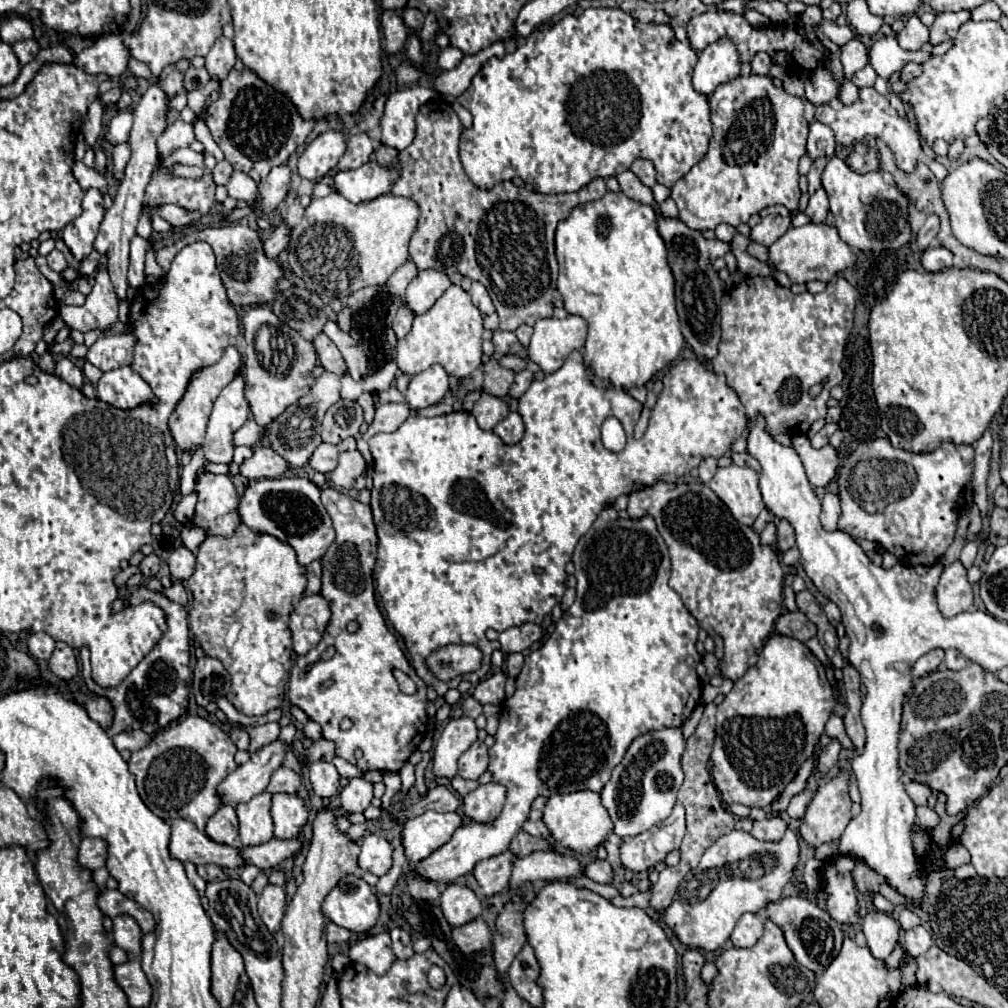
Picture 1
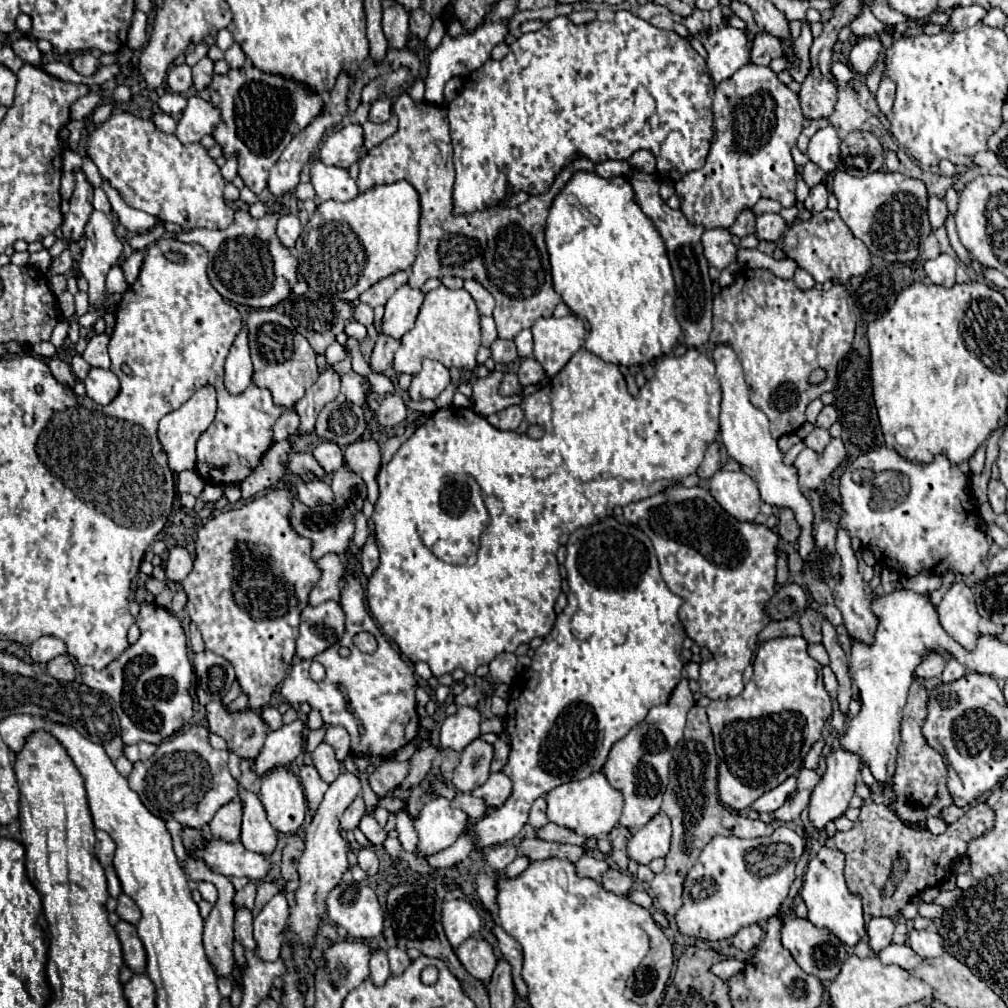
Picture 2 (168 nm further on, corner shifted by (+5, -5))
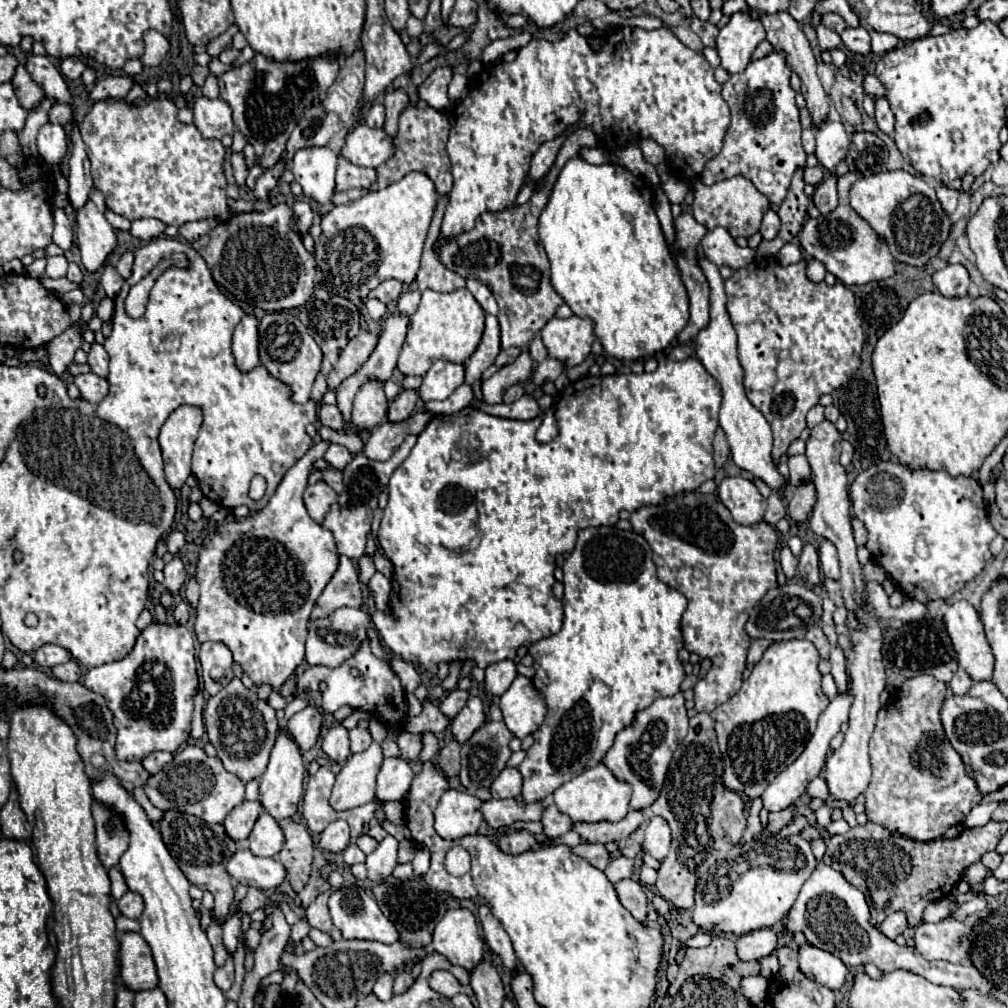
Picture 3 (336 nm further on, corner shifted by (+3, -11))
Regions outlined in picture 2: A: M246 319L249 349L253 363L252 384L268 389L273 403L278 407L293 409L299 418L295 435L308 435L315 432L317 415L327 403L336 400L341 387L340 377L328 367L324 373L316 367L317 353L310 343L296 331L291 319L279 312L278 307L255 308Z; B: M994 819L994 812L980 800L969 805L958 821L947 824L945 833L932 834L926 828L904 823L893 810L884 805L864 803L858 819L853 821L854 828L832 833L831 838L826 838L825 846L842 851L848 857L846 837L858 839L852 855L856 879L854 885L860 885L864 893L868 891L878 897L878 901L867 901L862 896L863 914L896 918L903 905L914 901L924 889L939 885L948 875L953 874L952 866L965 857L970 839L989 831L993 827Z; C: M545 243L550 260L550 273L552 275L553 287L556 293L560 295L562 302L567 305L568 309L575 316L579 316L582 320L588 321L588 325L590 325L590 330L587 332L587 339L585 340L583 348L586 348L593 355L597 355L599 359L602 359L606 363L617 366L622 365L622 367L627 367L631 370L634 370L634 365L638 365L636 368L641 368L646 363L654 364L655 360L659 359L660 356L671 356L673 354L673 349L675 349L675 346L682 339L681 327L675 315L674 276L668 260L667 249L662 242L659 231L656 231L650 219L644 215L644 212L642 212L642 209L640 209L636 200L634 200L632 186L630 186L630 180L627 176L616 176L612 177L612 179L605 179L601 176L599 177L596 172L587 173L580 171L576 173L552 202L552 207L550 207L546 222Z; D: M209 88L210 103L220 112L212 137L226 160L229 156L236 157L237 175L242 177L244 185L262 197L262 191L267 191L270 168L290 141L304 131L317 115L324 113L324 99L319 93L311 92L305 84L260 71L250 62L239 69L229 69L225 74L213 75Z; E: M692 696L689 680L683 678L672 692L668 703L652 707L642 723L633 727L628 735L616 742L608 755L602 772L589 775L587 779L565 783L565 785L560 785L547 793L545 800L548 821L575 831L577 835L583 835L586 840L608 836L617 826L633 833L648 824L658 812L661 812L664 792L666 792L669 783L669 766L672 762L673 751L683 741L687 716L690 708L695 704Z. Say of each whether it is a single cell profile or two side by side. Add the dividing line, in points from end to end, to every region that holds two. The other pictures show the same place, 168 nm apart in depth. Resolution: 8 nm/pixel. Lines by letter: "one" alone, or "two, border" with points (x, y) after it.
A: two, border (320, 372), (317, 379), (292, 408)
B: one
C: one
D: one
E: two, border (602, 771), (607, 782), (621, 795), (622, 810), (618, 821), (619, 825)

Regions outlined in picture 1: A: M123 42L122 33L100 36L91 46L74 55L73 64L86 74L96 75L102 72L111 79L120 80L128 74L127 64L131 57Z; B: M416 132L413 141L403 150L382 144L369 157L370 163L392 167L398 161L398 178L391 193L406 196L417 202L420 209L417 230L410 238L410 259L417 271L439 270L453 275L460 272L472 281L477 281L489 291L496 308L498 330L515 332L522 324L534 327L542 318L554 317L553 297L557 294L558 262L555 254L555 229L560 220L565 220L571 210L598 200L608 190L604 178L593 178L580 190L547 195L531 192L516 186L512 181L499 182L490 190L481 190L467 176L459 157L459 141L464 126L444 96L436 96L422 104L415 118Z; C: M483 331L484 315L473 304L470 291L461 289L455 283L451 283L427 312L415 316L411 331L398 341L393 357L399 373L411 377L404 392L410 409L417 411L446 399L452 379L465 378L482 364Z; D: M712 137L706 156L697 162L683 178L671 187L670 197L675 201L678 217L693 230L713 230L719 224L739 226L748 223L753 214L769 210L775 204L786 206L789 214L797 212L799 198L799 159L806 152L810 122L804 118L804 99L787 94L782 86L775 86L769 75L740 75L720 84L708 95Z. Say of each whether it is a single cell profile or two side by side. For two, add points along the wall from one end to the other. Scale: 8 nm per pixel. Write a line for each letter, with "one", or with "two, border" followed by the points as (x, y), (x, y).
A: one
B: one
C: two, border (412, 377), (415, 373), (425, 369), (432, 363), (438, 363), (451, 379)
D: one

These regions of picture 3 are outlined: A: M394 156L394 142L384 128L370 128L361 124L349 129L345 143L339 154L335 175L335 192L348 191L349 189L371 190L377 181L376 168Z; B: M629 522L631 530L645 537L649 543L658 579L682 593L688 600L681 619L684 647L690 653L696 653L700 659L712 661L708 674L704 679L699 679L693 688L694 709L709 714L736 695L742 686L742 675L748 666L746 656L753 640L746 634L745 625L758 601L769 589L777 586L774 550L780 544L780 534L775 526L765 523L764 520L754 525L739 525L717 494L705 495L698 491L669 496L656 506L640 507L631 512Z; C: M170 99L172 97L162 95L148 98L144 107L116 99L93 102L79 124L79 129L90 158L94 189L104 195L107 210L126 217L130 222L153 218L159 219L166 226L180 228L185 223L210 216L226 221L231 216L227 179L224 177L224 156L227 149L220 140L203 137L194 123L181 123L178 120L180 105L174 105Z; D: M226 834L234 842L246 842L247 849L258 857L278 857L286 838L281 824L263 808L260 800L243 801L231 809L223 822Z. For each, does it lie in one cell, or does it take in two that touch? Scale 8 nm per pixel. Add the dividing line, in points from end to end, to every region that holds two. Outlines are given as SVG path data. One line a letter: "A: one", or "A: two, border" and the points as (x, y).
A: two, border (339, 155), (343, 155), (360, 166), (372, 166), (375, 168)
B: one
C: one
D: two, border (264, 811), (257, 817), (246, 841)

